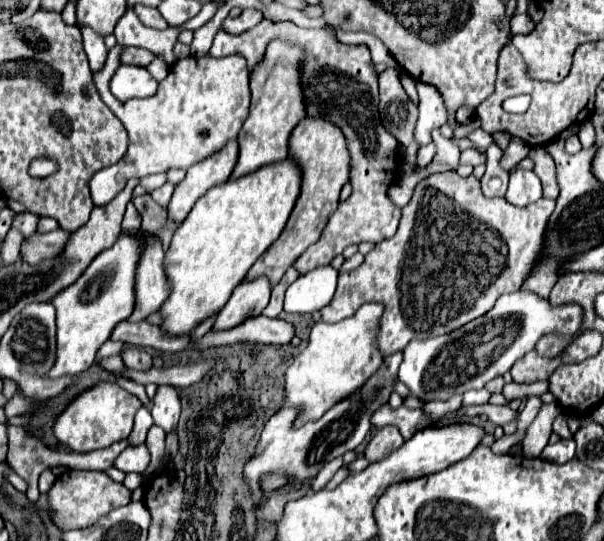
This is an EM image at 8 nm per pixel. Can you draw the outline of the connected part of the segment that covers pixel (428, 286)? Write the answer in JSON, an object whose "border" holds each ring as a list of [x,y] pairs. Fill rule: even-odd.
{"border":[[[454,170],[424,178],[414,188],[410,204],[402,208],[398,232],[390,240],[378,242],[366,254],[360,268],[338,276],[334,300],[320,310],[322,320],[340,322],[354,316],[356,310],[366,302],[382,304],[384,312],[380,316],[380,330],[376,334],[376,344],[382,356],[402,352],[408,340],[424,340],[464,326],[466,322],[488,312],[500,294],[520,290],[524,276],[528,276],[528,268],[532,268],[532,260],[540,256],[544,228],[554,210],[552,202],[554,200],[542,198],[528,206],[514,206],[506,198],[484,198],[480,182],[474,176],[462,178]]]}

